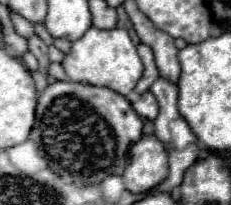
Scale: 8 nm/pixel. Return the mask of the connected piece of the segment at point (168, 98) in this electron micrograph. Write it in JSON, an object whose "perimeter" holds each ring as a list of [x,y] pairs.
{"perimeter":[[[157,79],[151,87],[151,93],[157,97],[159,101],[159,115],[155,119],[155,135],[157,139],[161,139],[165,143],[167,149],[173,149],[173,141],[171,141],[171,121],[175,121],[179,117],[179,109],[177,109],[177,99],[179,99],[179,91],[173,83],[165,81],[165,79]]]}

